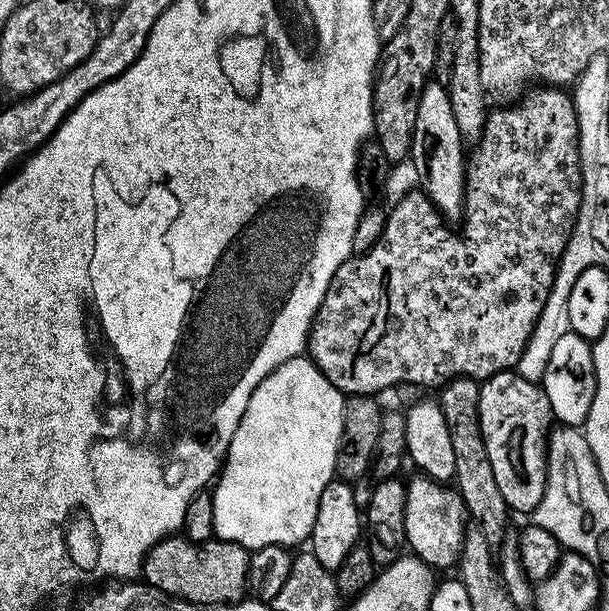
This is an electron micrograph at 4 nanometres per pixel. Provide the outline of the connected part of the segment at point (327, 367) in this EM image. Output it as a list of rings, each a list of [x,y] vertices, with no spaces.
[[[538,87],[535,93],[527,92],[521,99],[498,107],[491,112],[483,127],[483,135],[476,142],[478,154],[469,162],[466,171],[466,204],[462,207],[460,233],[450,236],[442,214],[431,204],[429,197],[420,189],[408,192],[387,212],[385,229],[380,239],[368,252],[352,255],[337,268],[336,275],[330,280],[317,314],[310,325],[307,352],[325,378],[344,395],[373,396],[378,392],[400,383],[422,387],[441,388],[454,377],[473,377],[481,383],[497,372],[513,370],[529,343],[531,333],[540,319],[554,275],[558,271],[558,261],[570,241],[570,232],[578,218],[578,208],[582,202],[582,170],[578,161],[578,111],[574,98],[562,87]]]

